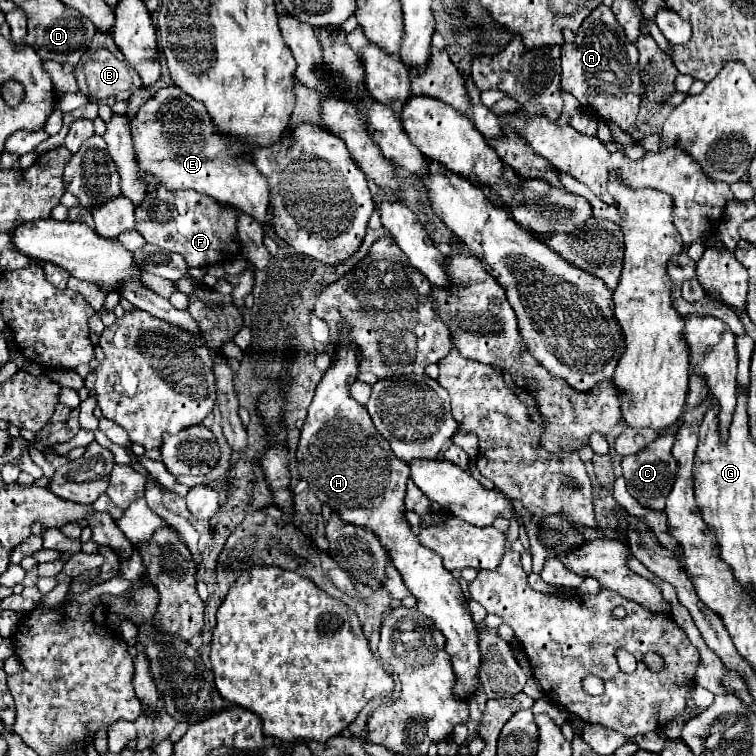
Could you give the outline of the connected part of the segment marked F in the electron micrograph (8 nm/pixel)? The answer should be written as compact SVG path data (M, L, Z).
M155 187L147 191L145 201L135 209L135 229L147 243L159 245L165 251L179 253L189 267L205 267L209 263L225 263L241 253L235 231L235 209L221 209L209 195L187 191L169 191Z

